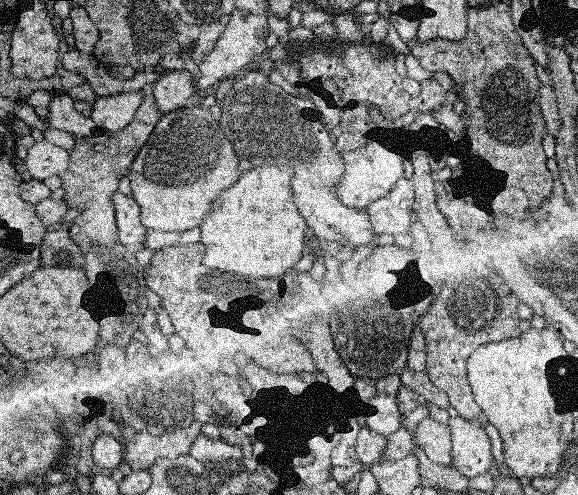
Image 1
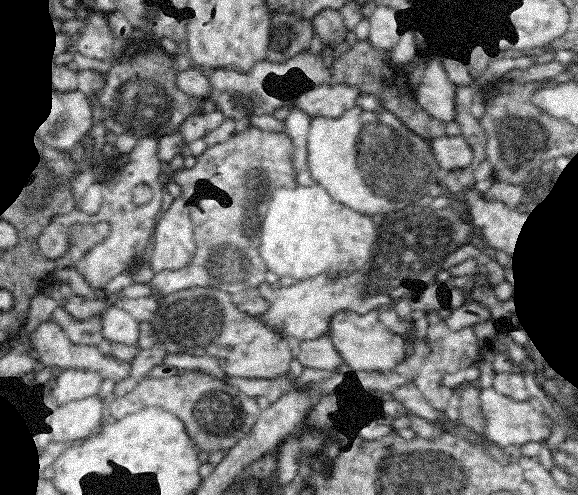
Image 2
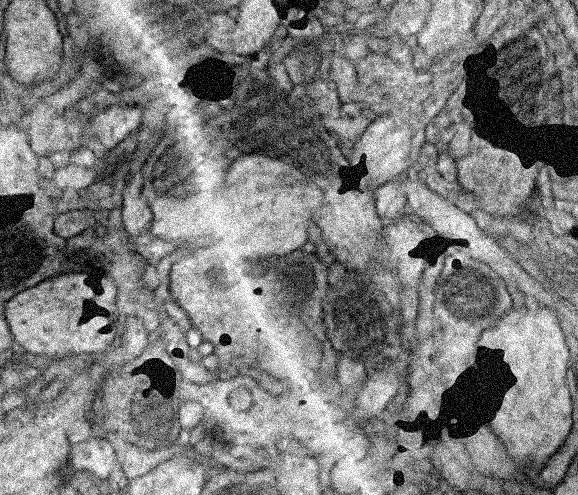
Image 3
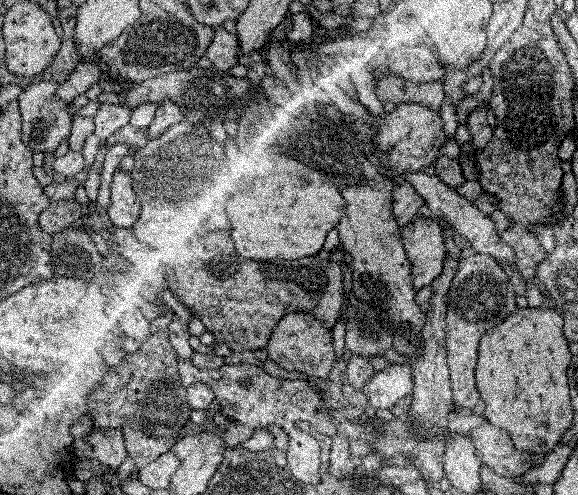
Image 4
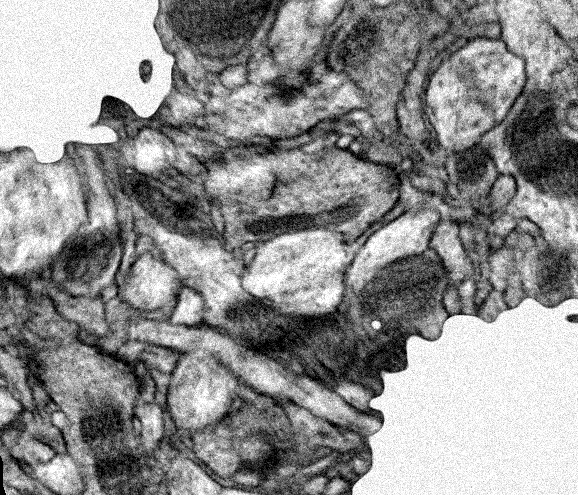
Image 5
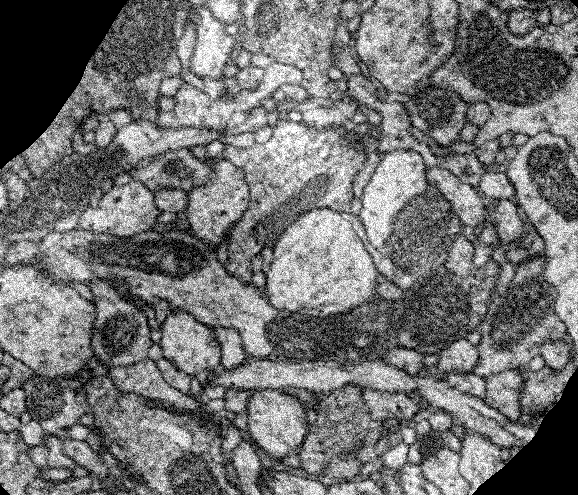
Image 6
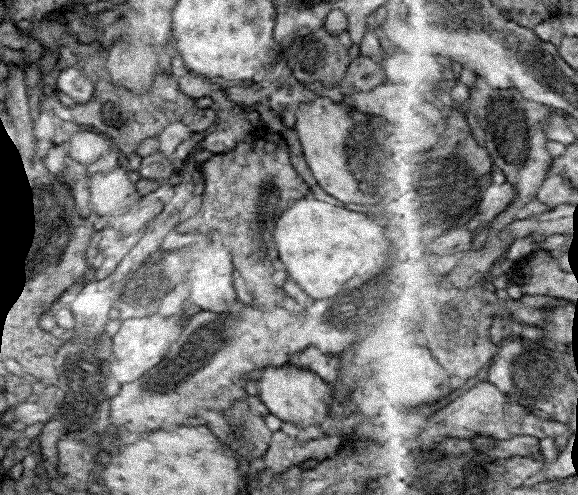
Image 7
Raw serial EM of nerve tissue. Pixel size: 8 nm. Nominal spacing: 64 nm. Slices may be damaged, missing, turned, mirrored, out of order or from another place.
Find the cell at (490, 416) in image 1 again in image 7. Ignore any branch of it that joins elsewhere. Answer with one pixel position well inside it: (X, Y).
(181, 472)

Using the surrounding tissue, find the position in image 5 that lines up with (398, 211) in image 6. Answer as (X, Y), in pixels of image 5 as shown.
(391, 260)

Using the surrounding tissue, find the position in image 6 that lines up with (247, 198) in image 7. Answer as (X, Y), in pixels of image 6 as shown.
(291, 180)

